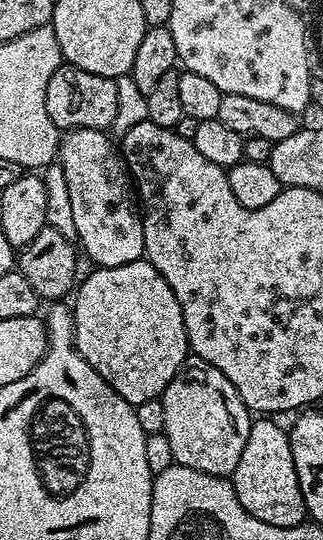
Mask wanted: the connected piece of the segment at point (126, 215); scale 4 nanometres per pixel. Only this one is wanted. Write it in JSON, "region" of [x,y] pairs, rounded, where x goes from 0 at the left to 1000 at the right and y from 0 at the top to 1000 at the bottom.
{"region":[[[217,239],[183,261],[183,300],[207,331],[207,356],[220,365],[223,400],[232,406],[235,452],[291,493],[381,494],[449,476],[440,396],[418,370],[418,350],[365,270],[337,263],[334,244],[307,239]]]}

